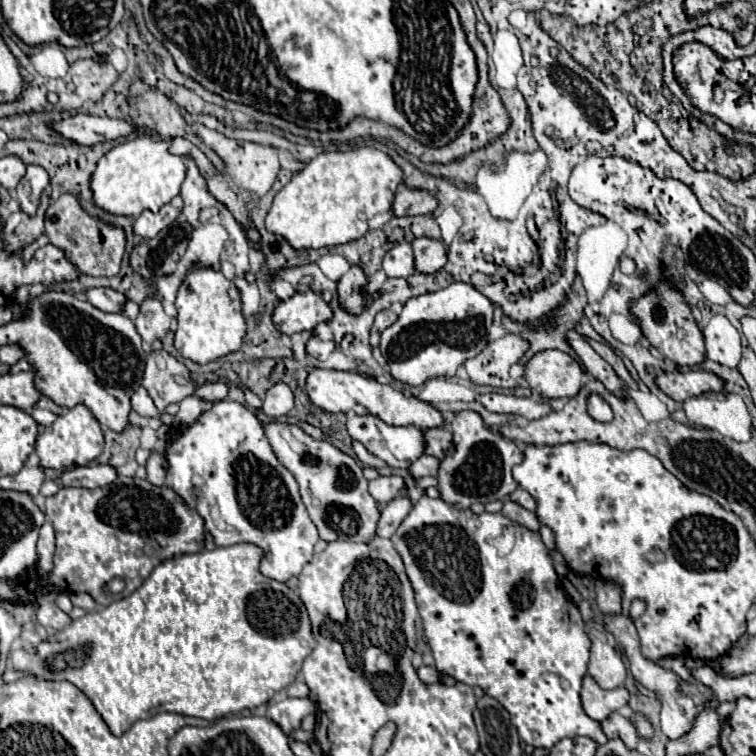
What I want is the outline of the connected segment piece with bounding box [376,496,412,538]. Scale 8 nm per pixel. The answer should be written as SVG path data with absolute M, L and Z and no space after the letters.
M398 496L392 502L388 502L380 510L380 520L378 520L376 534L382 536L382 538L390 538L396 532L396 528L400 526L400 522L406 518L410 508L412 508L412 502L406 496Z

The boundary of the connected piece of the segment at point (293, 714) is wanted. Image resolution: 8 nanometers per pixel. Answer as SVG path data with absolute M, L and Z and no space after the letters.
M286 698L268 704L266 718L274 720L286 734L300 726L300 720L314 710L314 704L308 698Z

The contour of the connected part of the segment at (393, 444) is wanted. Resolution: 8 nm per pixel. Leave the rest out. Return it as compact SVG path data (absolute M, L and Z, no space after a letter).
M346 414L346 430L352 440L362 442L368 452L382 458L390 468L408 468L420 454L424 454L424 436L416 426L390 426L374 414Z

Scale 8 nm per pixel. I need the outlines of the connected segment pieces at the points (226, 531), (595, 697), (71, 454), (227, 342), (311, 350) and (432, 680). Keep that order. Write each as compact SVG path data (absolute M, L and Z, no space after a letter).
M216 402L186 430L172 434L166 448L166 484L202 518L216 546L250 542L262 548L260 572L288 582L312 560L318 530L298 492L294 476L278 462L260 420L238 402Z
M584 674L580 702L590 718L604 720L604 718L608 718L610 712L628 704L628 690L622 686L614 688L614 690L602 690L594 682L594 678L590 678L590 674Z
M82 404L70 408L68 412L60 414L54 424L42 428L36 440L36 454L40 458L40 466L56 468L56 470L64 470L72 466L88 466L102 454L102 448L104 448L104 436L100 422Z
M196 266L180 284L176 296L176 310L178 328L174 332L174 346L184 358L196 364L208 364L226 354L232 354L242 346L246 322L242 316L240 294L234 282L226 280L220 270Z
M312 336L308 342L306 342L306 354L310 354L310 356L314 356L316 360L328 360L328 356L334 352L334 342L332 340L328 340L328 342L324 342L324 340L320 340L320 338L316 338L316 336Z
M422 666L422 668L418 670L418 678L420 678L422 682L426 682L426 684L436 684L436 682L440 682L440 672L438 672L436 668Z

